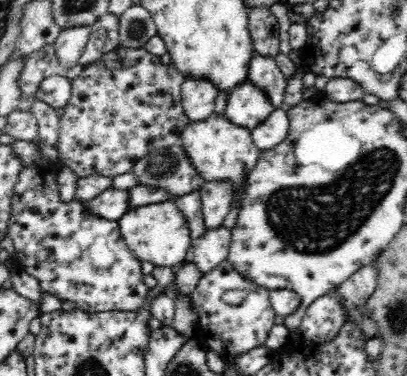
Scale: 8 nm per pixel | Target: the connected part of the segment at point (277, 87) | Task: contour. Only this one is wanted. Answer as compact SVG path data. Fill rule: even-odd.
M254 54L249 62L248 81L269 99L274 110L281 108L287 81L277 68L274 60Z

